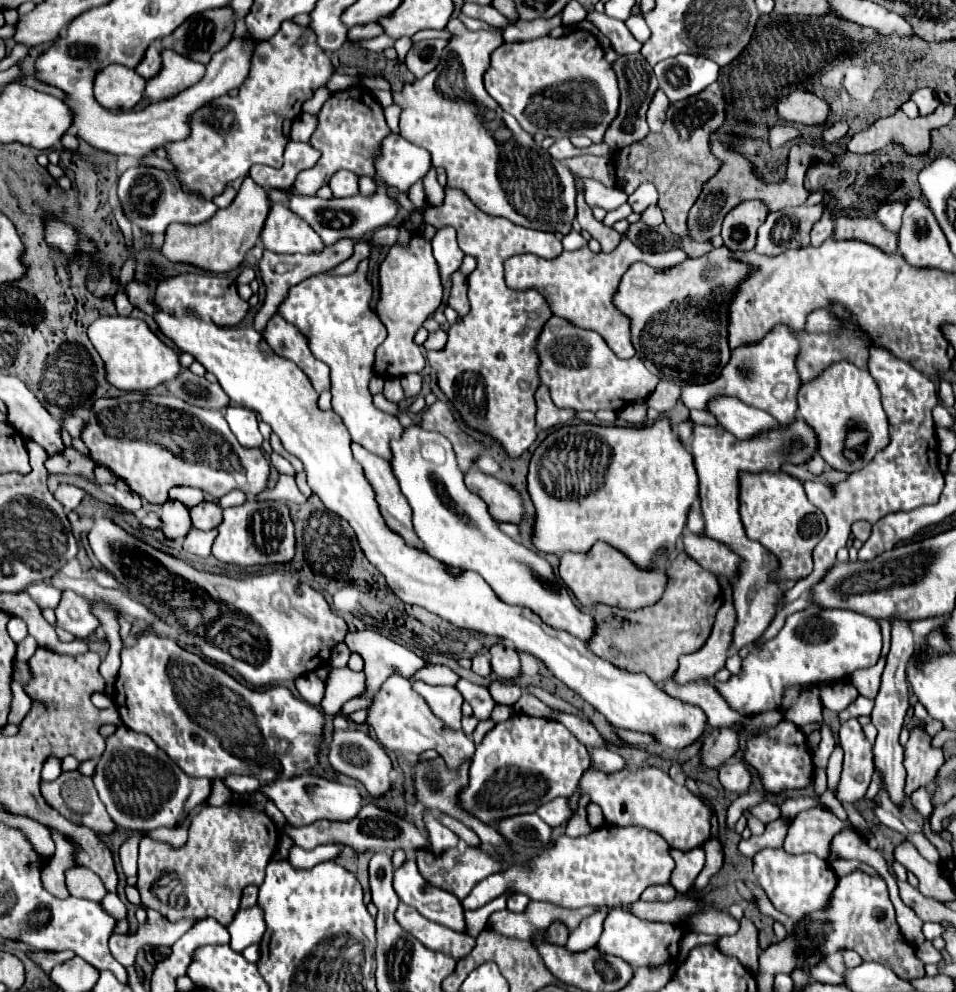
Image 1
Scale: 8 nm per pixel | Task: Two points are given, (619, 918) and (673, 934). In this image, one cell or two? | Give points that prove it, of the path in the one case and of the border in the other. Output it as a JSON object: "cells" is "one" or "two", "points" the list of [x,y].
{"cells":"one","points":[[631,932],[664,941]]}

